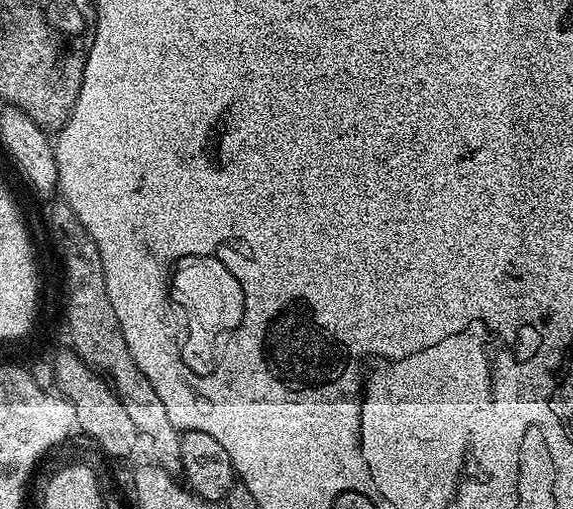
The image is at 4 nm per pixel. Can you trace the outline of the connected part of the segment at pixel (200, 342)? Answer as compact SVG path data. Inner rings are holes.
M182 257L175 262L170 277L170 298L175 308L180 307L186 319L186 337L179 346L183 366L194 374L206 376L213 372L216 343L233 332L242 321L244 295L239 280L215 257Z

